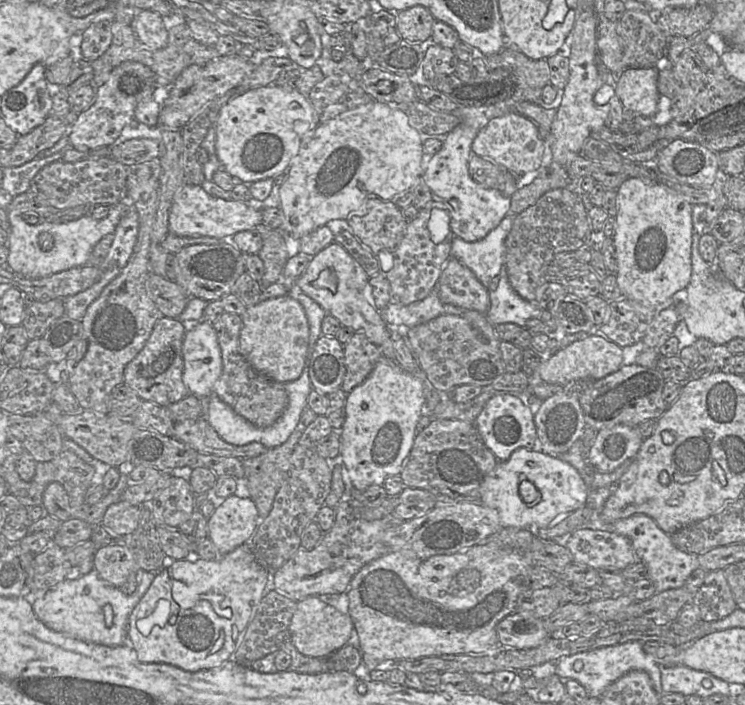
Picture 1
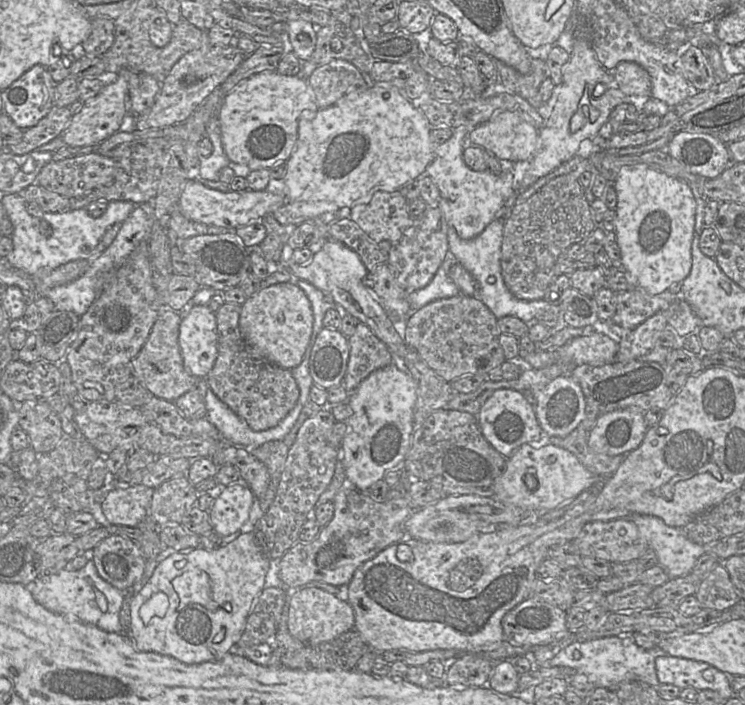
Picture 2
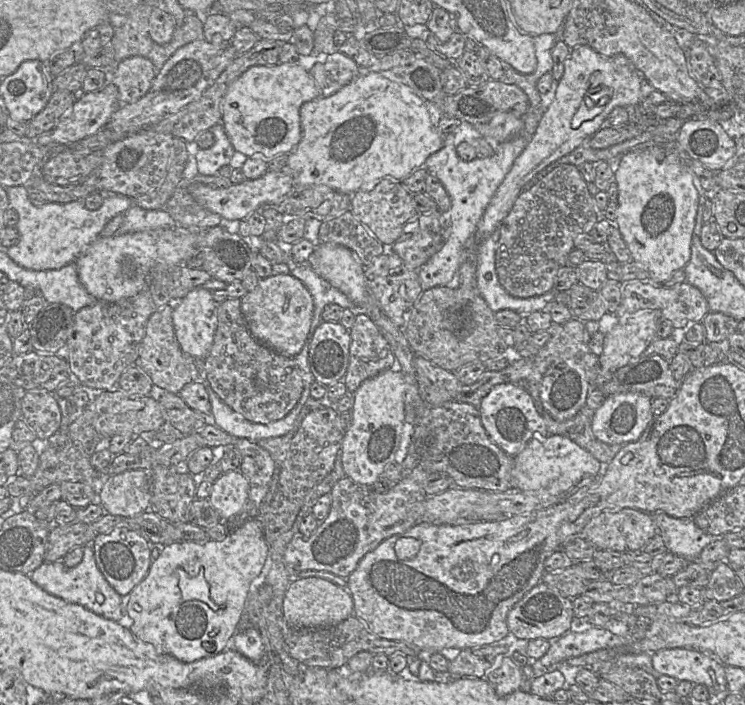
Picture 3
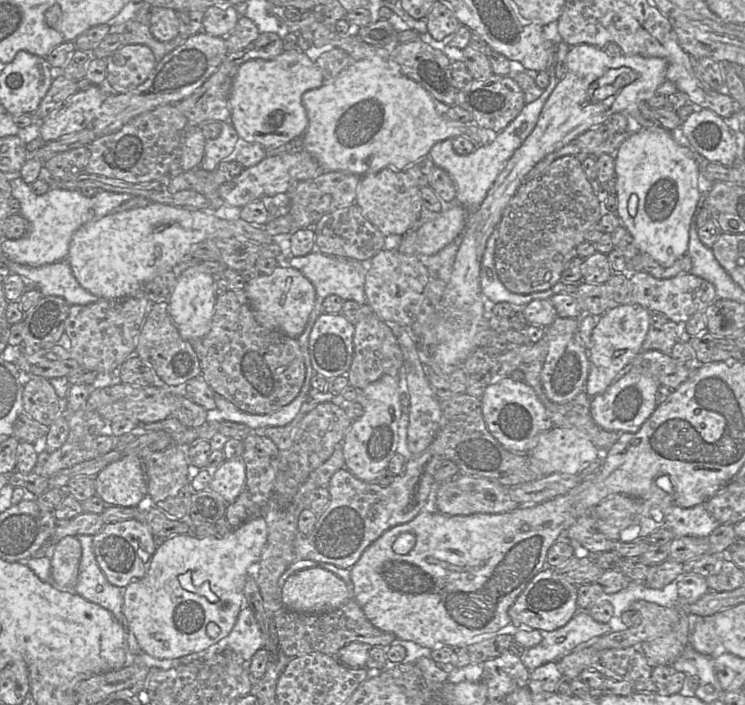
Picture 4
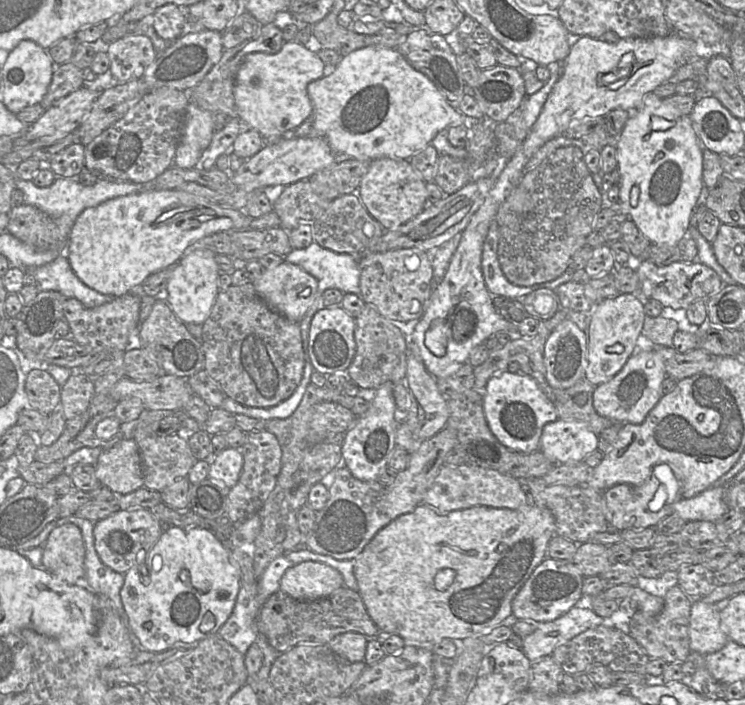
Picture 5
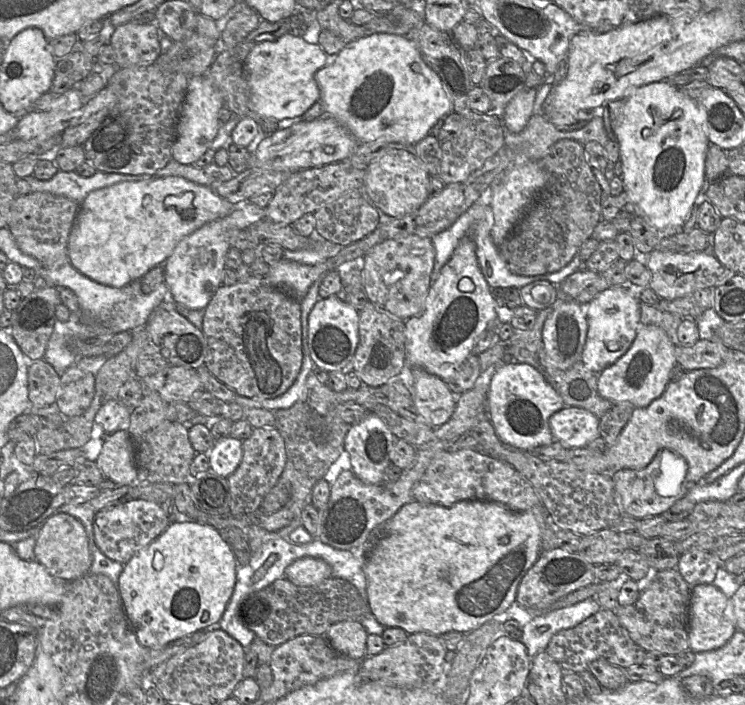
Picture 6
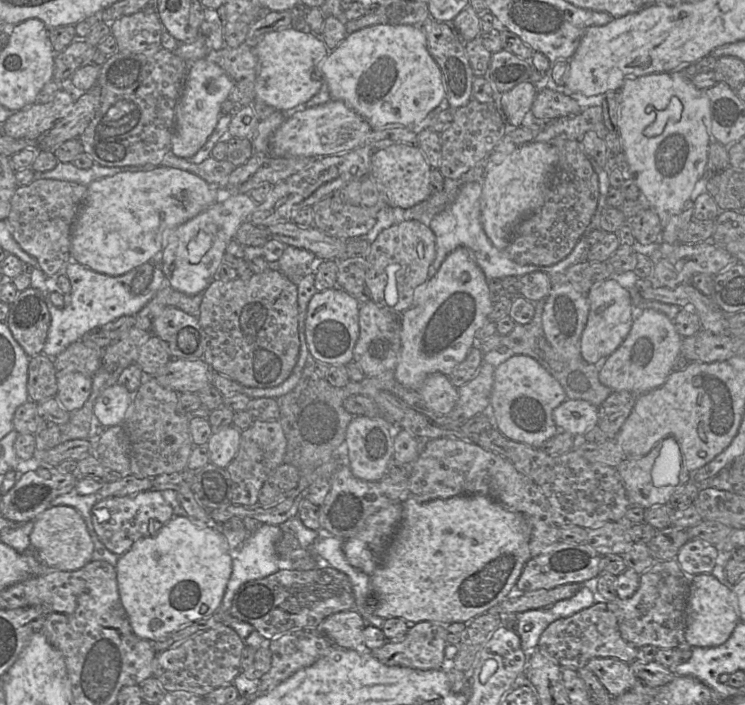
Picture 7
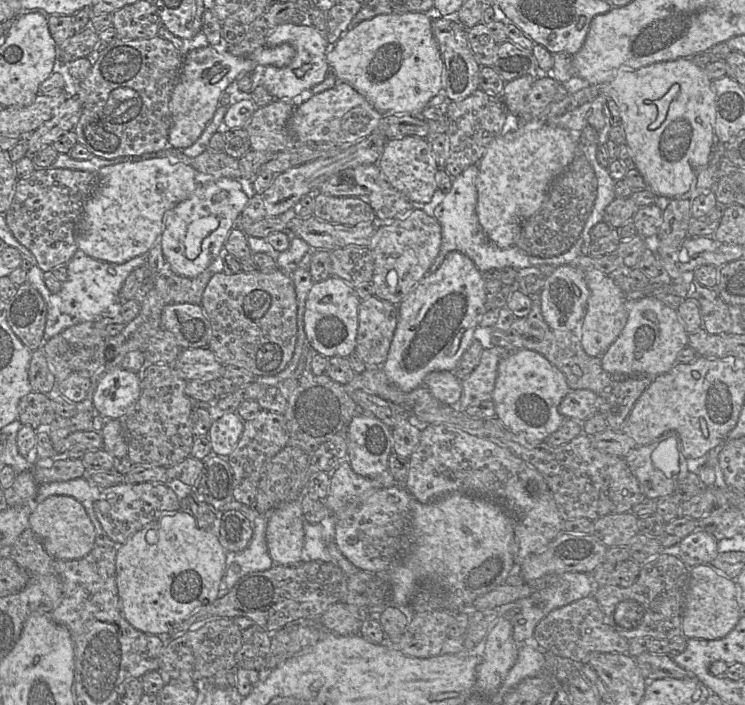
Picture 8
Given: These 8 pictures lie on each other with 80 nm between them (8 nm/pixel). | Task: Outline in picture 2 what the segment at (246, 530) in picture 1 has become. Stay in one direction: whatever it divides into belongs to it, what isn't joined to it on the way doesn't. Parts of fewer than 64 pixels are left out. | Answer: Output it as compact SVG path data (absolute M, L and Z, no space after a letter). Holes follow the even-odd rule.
M236 482L226 487L219 487L219 494L209 511L213 530L221 537L239 534L249 519L253 504L253 493L245 482Z

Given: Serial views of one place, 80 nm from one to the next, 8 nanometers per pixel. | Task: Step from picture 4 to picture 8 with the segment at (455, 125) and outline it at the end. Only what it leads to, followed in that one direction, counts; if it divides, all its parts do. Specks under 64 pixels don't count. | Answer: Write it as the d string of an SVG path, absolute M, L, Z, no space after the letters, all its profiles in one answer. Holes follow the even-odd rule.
M431 13L381 14L362 21L344 34L332 47L328 42L327 62L338 81L346 82L362 94L379 112L420 114L442 89L443 61L432 33Z

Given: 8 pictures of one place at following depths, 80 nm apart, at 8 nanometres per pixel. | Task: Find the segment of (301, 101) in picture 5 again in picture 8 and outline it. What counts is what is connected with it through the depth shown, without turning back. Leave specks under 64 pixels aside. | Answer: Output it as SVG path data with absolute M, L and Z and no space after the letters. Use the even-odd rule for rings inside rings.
M282 24L268 34L265 46L275 47L287 43L295 49L292 62L285 67L265 66L260 68L260 84L275 98L280 100L293 100L301 92L312 89L321 83L329 72L327 62L328 41L313 25Z

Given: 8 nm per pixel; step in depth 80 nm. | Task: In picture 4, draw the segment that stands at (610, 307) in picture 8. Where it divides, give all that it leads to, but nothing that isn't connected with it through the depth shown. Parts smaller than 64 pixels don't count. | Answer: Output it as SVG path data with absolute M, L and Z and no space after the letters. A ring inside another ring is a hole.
M617 304L603 313L591 335L588 352L589 372L585 391L592 398L603 393L619 373L642 351L642 345L650 329L649 311L637 304Z

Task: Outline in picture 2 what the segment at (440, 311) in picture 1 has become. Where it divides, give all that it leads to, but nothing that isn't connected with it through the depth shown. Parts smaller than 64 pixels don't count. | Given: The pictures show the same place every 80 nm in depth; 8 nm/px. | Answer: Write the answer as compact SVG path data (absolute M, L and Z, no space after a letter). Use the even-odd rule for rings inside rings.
M449 250L446 258L438 268L430 283L424 288L409 294L411 310L417 310L430 302L442 298L450 298L459 294L458 288L449 277L449 270L456 260L451 256Z

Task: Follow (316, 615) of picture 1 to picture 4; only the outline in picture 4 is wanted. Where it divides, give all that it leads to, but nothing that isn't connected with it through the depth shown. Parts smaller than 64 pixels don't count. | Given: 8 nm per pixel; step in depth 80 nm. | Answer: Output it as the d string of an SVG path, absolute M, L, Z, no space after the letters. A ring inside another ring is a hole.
M321 567L301 569L282 586L284 608L302 613L330 611L352 598L352 591L333 572Z

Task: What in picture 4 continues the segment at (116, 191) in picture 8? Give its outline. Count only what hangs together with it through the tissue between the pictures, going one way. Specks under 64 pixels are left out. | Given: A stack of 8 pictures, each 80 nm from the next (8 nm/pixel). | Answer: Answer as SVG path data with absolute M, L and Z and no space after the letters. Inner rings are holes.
M149 202L144 207L112 212L82 225L71 238L67 261L84 289L98 299L117 299L143 289L156 275L174 268L199 242L231 235L242 235L263 245L276 242L280 250L289 248L290 235L272 238L262 225L242 218L228 220L216 216L211 210Z

